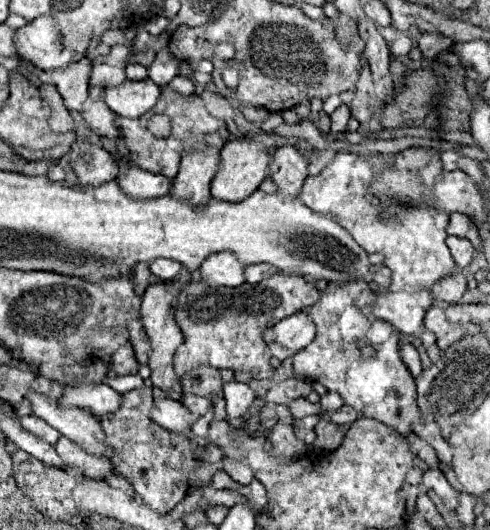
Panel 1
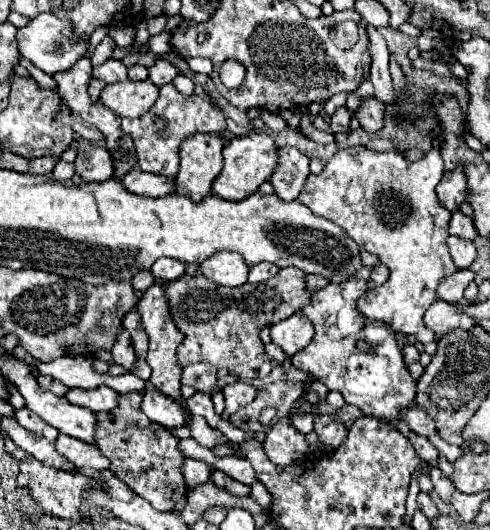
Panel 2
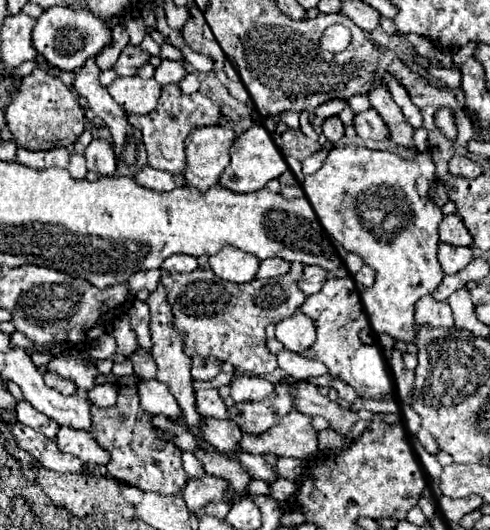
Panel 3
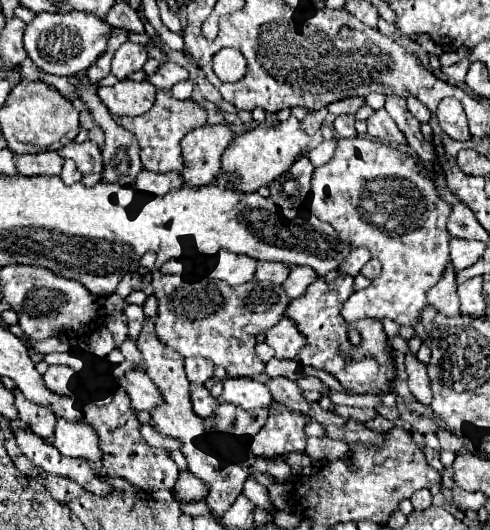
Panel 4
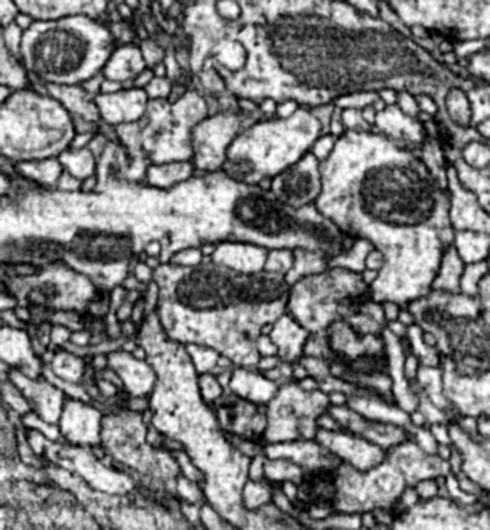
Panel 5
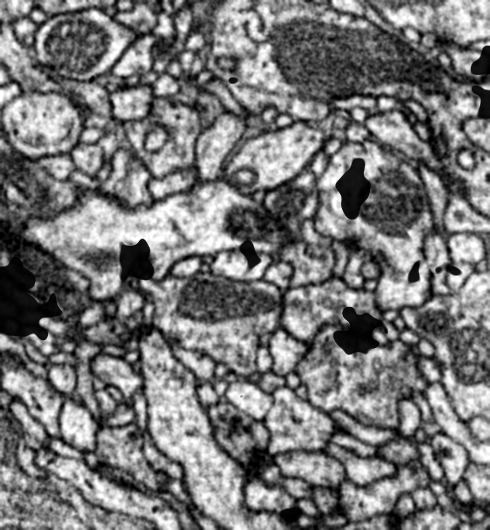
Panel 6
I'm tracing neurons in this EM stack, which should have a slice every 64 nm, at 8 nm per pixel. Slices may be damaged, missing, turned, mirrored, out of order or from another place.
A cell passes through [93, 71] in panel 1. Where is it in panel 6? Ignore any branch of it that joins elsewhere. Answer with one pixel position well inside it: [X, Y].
[138, 61]

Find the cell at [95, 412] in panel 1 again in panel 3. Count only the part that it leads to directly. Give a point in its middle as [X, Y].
[103, 395]

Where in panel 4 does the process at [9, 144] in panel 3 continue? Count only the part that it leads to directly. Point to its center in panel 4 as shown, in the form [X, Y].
[2, 160]

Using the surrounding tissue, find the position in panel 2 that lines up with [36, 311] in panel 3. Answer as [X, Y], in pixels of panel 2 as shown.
[34, 312]

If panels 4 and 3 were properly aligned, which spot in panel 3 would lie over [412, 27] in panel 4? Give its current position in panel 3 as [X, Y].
[407, 29]

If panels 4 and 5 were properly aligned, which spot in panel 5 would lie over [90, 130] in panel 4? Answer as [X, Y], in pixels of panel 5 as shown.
[84, 138]

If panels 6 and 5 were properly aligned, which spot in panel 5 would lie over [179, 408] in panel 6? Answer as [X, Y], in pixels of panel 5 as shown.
[181, 395]

